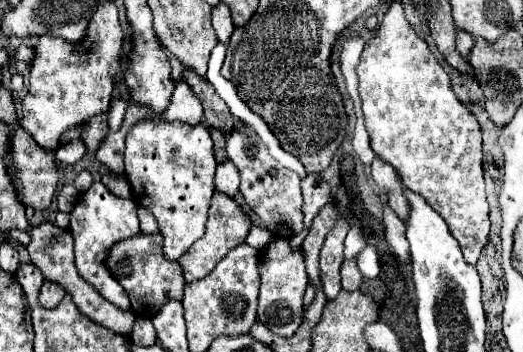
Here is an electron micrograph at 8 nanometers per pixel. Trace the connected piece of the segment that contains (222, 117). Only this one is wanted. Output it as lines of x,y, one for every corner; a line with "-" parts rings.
185,68
185,82
191,86
195,96
201,100
203,116
209,122
209,126
221,130
223,134
231,134
235,130
235,120
229,114
229,108
225,106
225,102
217,98
217,92
213,90
213,86
207,80
197,78
197,74
193,74
189,68

